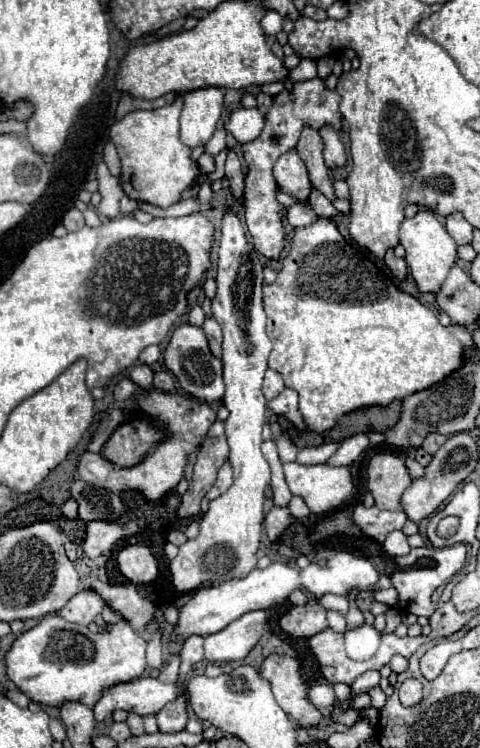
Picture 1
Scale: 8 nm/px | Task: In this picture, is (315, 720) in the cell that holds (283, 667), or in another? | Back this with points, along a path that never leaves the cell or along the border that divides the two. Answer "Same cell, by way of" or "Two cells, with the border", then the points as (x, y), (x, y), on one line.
Same cell, by way of (300, 706)

